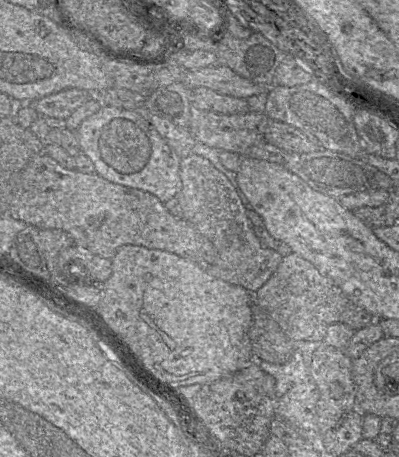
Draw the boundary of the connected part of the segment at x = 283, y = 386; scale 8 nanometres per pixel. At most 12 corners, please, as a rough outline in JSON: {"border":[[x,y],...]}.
{"border":[[294,351],[284,364],[259,361],[274,378],[277,398],[311,378],[303,356]]}

